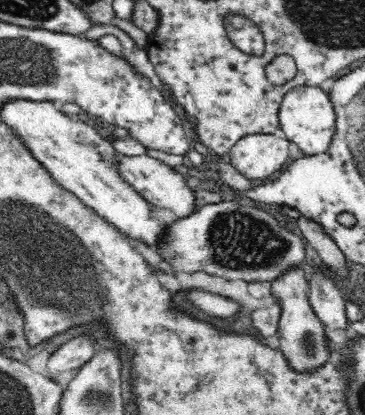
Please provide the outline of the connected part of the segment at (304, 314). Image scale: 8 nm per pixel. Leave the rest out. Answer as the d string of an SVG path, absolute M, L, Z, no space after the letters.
M294 268L288 270L286 274L282 274L278 280L272 282L272 296L280 301L280 308L282 309L279 320L279 327L277 328L277 335L279 336L278 350L285 356L288 366L298 374L312 374L318 368L322 368L329 360L334 359L332 352L330 352L329 338L327 331L324 330L322 321L316 316L312 305L310 304L308 294L309 286L306 282L302 270Z

